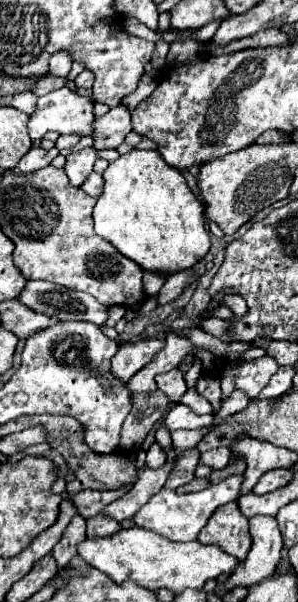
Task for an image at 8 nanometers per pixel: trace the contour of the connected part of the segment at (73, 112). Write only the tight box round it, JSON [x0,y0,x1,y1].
[28,87,94,141]

